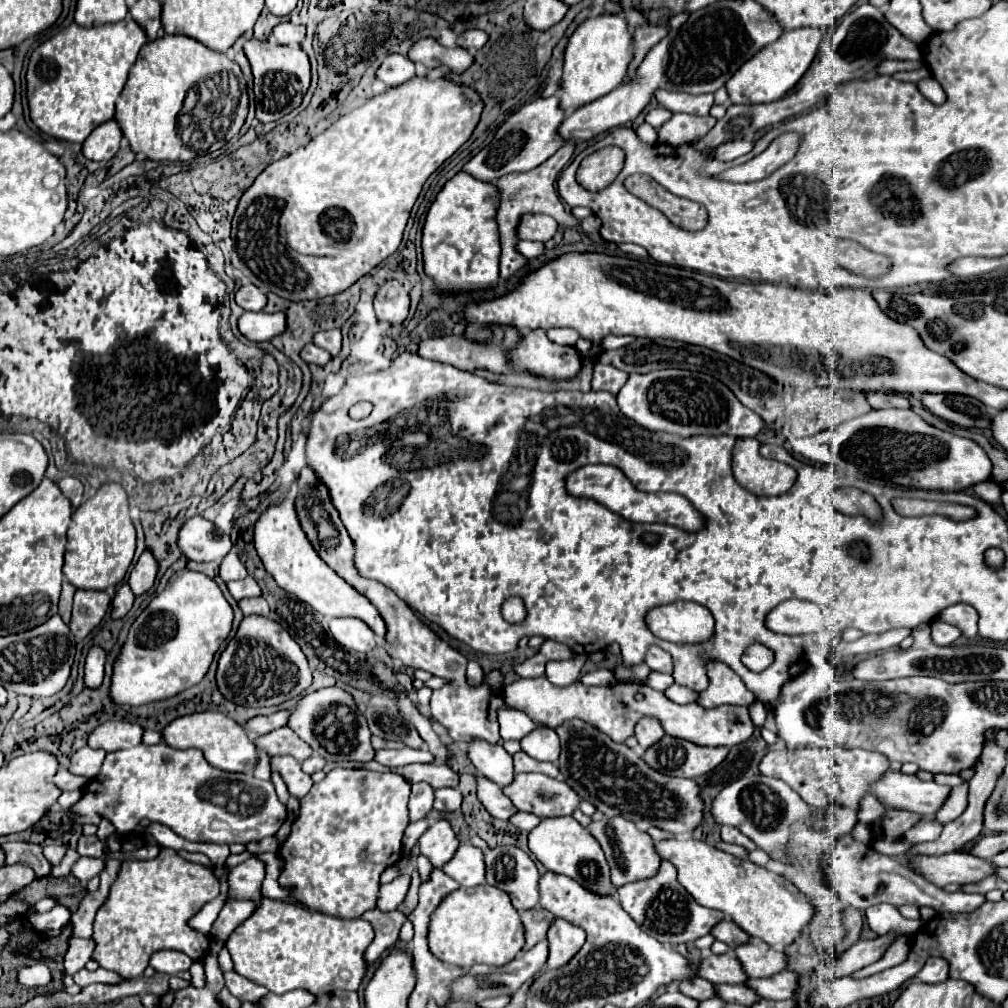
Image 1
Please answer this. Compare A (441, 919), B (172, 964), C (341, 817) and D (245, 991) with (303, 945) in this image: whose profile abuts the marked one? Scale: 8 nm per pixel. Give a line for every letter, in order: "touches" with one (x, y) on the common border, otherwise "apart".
A: apart
B: apart
C: touches (332, 915)
D: touches (251, 980)

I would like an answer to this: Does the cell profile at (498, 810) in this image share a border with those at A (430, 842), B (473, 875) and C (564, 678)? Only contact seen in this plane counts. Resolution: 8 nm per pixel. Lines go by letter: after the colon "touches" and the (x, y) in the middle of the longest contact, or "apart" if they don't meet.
A: apart
B: apart
C: apart

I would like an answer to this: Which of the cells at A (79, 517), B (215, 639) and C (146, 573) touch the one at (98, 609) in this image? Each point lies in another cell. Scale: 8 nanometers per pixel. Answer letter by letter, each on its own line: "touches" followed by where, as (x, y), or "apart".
A: touches (90, 589)
B: apart
C: apart

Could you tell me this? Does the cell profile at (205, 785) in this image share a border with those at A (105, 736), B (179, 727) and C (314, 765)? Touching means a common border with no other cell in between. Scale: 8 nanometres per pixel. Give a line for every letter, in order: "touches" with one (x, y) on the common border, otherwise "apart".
A: touches (123, 748)
B: touches (205, 758)
C: apart

